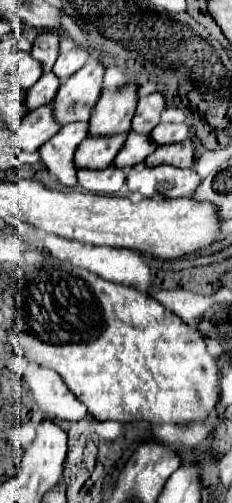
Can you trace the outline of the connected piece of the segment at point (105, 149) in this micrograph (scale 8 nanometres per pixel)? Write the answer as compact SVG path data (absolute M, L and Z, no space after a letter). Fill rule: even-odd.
M123 132L123 136L89 136L81 142L75 154L77 168L89 168L89 170L103 170L107 164L111 164L125 144L129 132Z

